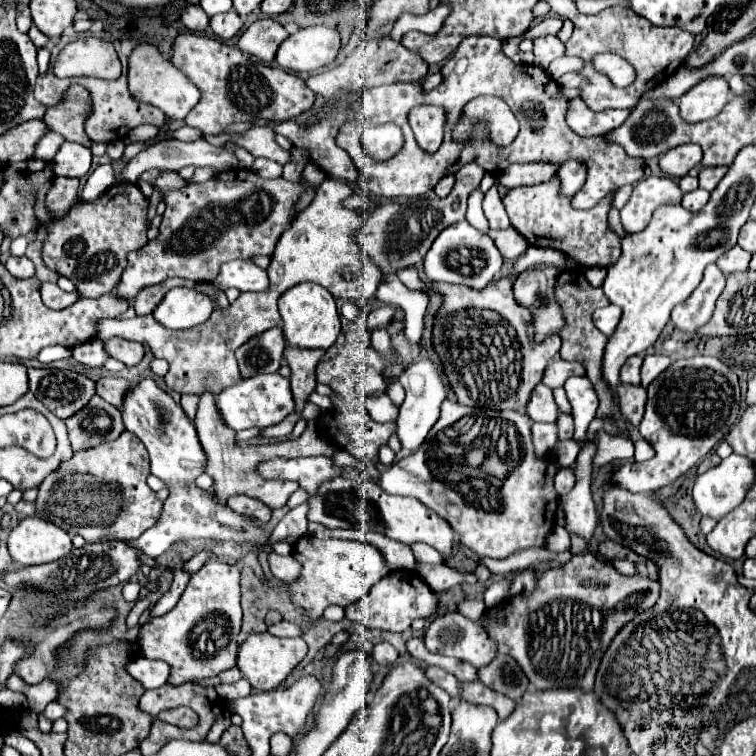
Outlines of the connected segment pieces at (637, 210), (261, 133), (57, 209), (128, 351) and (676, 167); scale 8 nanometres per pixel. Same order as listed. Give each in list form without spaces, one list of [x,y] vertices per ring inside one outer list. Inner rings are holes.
[[[648,175],[646,179],[634,185],[628,203],[624,205],[624,209],[620,209],[622,227],[626,233],[642,231],[650,223],[656,207],[680,201],[682,201],[682,191],[674,179]]]
[[[256,125],[250,131],[246,131],[240,139],[234,143],[248,149],[254,157],[268,157],[278,163],[288,163],[290,161],[290,151],[284,151],[276,141],[276,133],[272,131],[270,125]]]
[[[56,177],[52,189],[46,195],[46,206],[52,211],[53,219],[62,219],[76,201],[78,201],[78,179]]]
[[[108,339],[108,341],[104,341],[104,345],[106,345],[106,351],[110,357],[126,363],[128,367],[140,363],[144,357],[144,345],[142,343],[124,341],[124,339]]]
[[[680,145],[660,155],[660,169],[670,177],[684,177],[690,169],[698,167],[702,151],[696,145]]]

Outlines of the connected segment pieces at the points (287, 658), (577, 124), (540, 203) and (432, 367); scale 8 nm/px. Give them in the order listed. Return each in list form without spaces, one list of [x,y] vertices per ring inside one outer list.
[[[268,631],[250,633],[238,649],[236,665],[256,691],[270,691],[276,689],[292,673],[292,669],[306,657],[306,651],[306,641],[302,637],[276,637]]]
[[[572,99],[572,107],[568,111],[568,125],[582,137],[592,135],[606,135],[620,127],[632,109],[606,109],[606,111],[592,111],[584,105],[582,99]]]
[[[546,181],[540,185],[524,185],[510,189],[502,199],[512,227],[526,237],[534,247],[550,247],[572,255],[584,267],[610,267],[620,257],[620,237],[610,231],[606,215],[610,211],[612,195],[604,197],[594,209],[572,209],[570,199],[558,197],[558,181]]]
[[[430,357],[420,359],[406,367],[406,371],[400,375],[400,383],[406,389],[406,399],[400,407],[400,415],[396,421],[398,437],[400,437],[400,443],[404,449],[416,451],[424,443],[432,425],[436,423],[436,419],[440,415],[440,403],[446,399],[446,383],[442,379],[442,367],[436,365]]]

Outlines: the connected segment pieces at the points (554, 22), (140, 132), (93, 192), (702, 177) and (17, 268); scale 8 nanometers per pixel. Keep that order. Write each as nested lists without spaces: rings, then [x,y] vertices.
[[[546,17],[538,23],[532,25],[530,33],[528,33],[528,39],[530,37],[542,37],[542,35],[556,35],[562,27],[562,19],[560,17]]]
[[[140,125],[136,129],[132,129],[126,137],[124,137],[124,143],[136,143],[136,141],[150,141],[158,135],[158,127],[156,125]]]
[[[106,163],[106,165],[100,165],[94,169],[94,173],[90,173],[86,185],[84,185],[84,191],[82,191],[82,199],[86,201],[92,201],[92,199],[98,199],[108,187],[112,187],[116,181],[114,181],[114,171],[112,171],[112,165]]]
[[[700,167],[698,169],[700,187],[706,191],[714,191],[714,187],[724,177],[724,173],[726,173],[726,167]]]
[[[10,257],[6,261],[6,269],[16,279],[30,279],[34,275],[34,265],[26,257]]]

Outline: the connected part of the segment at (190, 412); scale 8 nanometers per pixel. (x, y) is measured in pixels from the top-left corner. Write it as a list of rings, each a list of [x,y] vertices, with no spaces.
[[[183,394],[180,399],[180,406],[192,421],[198,409],[199,397],[192,394]]]

